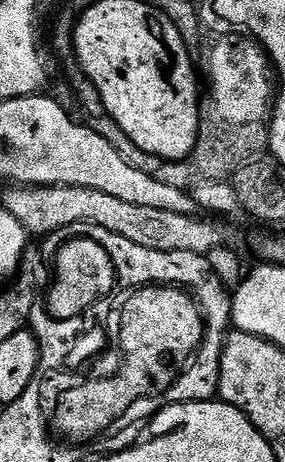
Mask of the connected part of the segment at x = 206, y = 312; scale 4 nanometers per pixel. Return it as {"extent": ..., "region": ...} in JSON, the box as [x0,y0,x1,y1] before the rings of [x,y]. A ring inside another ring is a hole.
{"extent":[69,224,232,403],"region":[[[69,224],[70,230],[87,230],[88,243],[106,252],[117,270],[120,283],[127,288],[144,286],[177,286],[187,291],[203,312],[203,342],[195,351],[193,359],[186,368],[166,387],[172,403],[209,402],[218,395],[221,352],[232,329],[231,299],[232,291],[224,286],[216,273],[209,268],[207,255],[197,252],[157,252],[157,248],[141,248],[141,244],[133,244],[133,240],[125,240],[125,236],[113,236],[113,232],[99,234],[99,228],[93,224]],[[95,227],[95,234],[91,229]]]}

